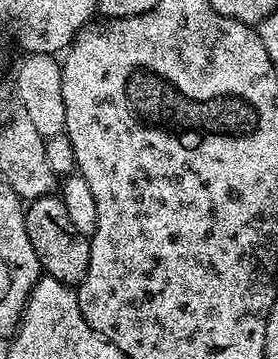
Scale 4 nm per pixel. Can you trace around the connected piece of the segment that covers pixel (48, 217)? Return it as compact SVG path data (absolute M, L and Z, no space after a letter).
M52 194L30 201L25 211L27 213L25 226L33 242L33 250L37 250L42 271L46 275L57 278L63 284L72 286L82 284L89 270L91 241L87 234L74 226L72 219L69 218L69 210L65 210L62 195Z

